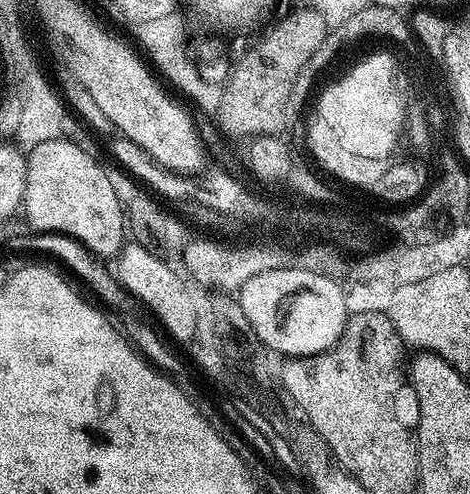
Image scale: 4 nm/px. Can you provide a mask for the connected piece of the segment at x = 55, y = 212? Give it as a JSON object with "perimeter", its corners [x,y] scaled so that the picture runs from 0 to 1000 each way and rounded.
{"perimeter":[[[143,285],[83,287],[60,304],[53,330],[53,401],[49,417],[62,425],[70,455],[81,455],[85,470],[128,472],[153,480],[157,488],[181,498],[209,522],[247,522],[260,496],[270,488],[270,466],[260,453],[266,427],[253,403],[245,399],[243,381],[230,362],[230,348],[215,344],[213,324],[204,316],[172,306],[157,289]]]}

